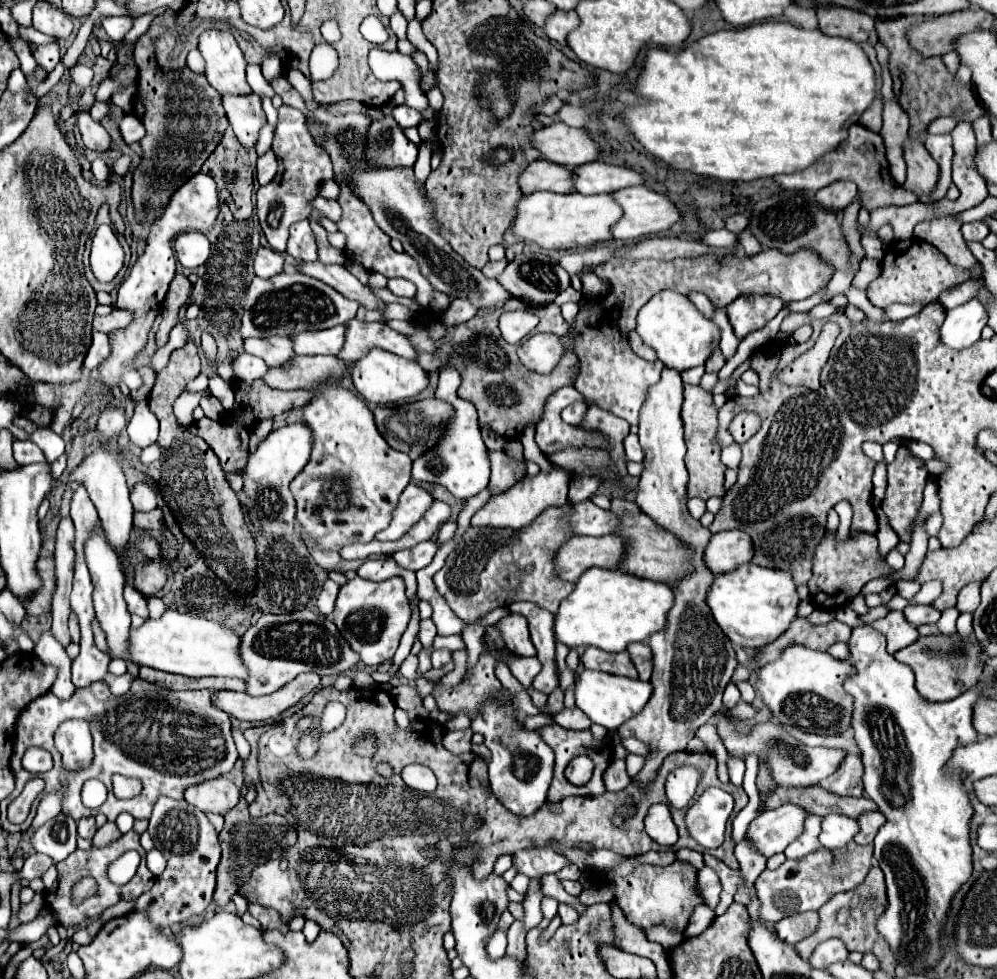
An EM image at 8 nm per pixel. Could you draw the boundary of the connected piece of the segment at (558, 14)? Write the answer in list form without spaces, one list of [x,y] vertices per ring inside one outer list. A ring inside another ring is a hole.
[[[556,10],[554,14],[548,16],[544,24],[544,32],[548,38],[566,44],[566,34],[578,26],[578,16],[576,12],[566,12],[566,10]]]

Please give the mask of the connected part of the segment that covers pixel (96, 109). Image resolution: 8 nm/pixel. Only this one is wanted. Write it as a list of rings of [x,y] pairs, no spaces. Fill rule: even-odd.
[[[106,100],[106,102],[94,102],[94,106],[90,108],[90,114],[92,114],[92,118],[94,120],[104,120],[104,118],[110,118],[110,112],[112,112],[112,108],[110,108],[110,102]]]

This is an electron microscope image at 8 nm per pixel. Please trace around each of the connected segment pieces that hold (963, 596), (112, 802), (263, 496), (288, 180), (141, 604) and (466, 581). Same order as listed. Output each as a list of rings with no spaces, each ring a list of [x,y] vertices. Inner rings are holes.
[[[970,584],[968,588],[964,588],[960,594],[958,594],[958,604],[956,608],[960,612],[974,612],[980,604],[980,584]]]
[[[142,678],[132,682],[132,688],[122,696],[112,696],[106,682],[94,682],[86,688],[78,688],[68,700],[56,698],[52,692],[30,702],[16,722],[16,738],[14,750],[10,758],[10,768],[16,778],[16,788],[8,796],[8,804],[22,792],[24,784],[40,776],[46,782],[44,792],[54,788],[68,788],[68,796],[64,800],[64,814],[70,814],[74,820],[84,816],[96,816],[102,812],[108,820],[116,820],[120,812],[128,812],[134,818],[150,818],[152,808],[160,796],[168,796],[174,800],[184,798],[184,790],[190,784],[198,784],[216,776],[222,776],[232,770],[238,760],[238,752],[234,746],[234,738],[230,732],[230,716],[226,712],[218,712],[210,704],[208,690],[186,690],[172,692],[166,688],[158,688]],[[84,718],[90,722],[92,738],[94,738],[94,760],[90,766],[70,772],[64,768],[60,752],[54,746],[54,730],[62,720]],[[28,746],[42,746],[54,756],[54,768],[46,774],[30,774],[22,768],[20,760]],[[112,774],[134,776],[140,778],[144,790],[140,796],[132,800],[118,800],[112,794]],[[88,778],[96,778],[106,784],[108,800],[98,810],[88,810],[80,802],[82,784]]]
[[[290,424],[270,432],[258,444],[256,452],[248,456],[246,466],[242,470],[244,478],[242,492],[250,498],[250,512],[248,510],[244,512],[258,532],[272,536],[288,536],[294,532],[296,500],[288,486],[302,472],[304,464],[308,464],[310,446],[312,446],[310,430],[306,430],[304,424]]]
[[[290,106],[278,108],[278,124],[276,124],[276,136],[272,142],[272,152],[278,158],[278,174],[270,184],[260,186],[258,190],[258,218],[268,238],[268,244],[276,252],[286,252],[290,224],[306,220],[310,216],[312,212],[310,202],[320,196],[318,192],[320,192],[322,182],[334,178],[334,172],[332,172],[332,164],[326,152],[322,152],[314,144],[308,132],[304,114]]]
[[[126,586],[124,588],[124,600],[128,604],[128,612],[130,614],[138,614],[142,618],[148,618],[148,608],[146,608],[146,598],[134,588],[134,586]]]
[[[558,508],[558,512],[542,512],[536,524],[530,524],[530,528],[524,528],[522,532],[504,532],[496,528],[470,526],[464,538],[460,540],[456,552],[446,558],[446,566],[434,574],[434,584],[438,592],[442,592],[454,614],[464,622],[474,622],[488,614],[492,608],[510,606],[516,600],[530,600],[554,614],[560,602],[574,590],[570,582],[562,582],[552,574],[554,552],[558,550],[558,544],[564,544],[568,540],[566,536],[558,536],[558,532],[554,532],[554,520],[558,520],[562,512],[566,512],[566,508]],[[512,562],[522,562],[526,582],[520,582],[516,590],[504,590],[496,582],[496,576],[500,572],[500,566]]]

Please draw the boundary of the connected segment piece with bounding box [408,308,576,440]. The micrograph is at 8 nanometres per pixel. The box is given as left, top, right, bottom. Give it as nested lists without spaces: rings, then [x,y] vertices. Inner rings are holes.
[[[504,308],[494,312],[480,312],[468,322],[446,324],[442,320],[442,312],[438,314],[438,312],[422,310],[414,320],[416,332],[410,334],[408,340],[414,346],[418,354],[416,362],[424,368],[424,372],[440,372],[448,364],[452,364],[460,372],[462,384],[458,388],[458,396],[476,406],[480,416],[480,426],[486,426],[488,430],[496,432],[506,440],[514,440],[522,434],[528,422],[538,422],[542,414],[542,406],[552,392],[556,392],[562,386],[570,386],[570,372],[574,370],[576,356],[562,354],[558,366],[550,374],[530,372],[518,360],[516,346],[510,346],[500,336],[498,316],[502,312]],[[432,320],[436,320],[436,324],[442,324],[446,328],[446,334],[440,340],[430,338],[428,326],[432,324]]]

